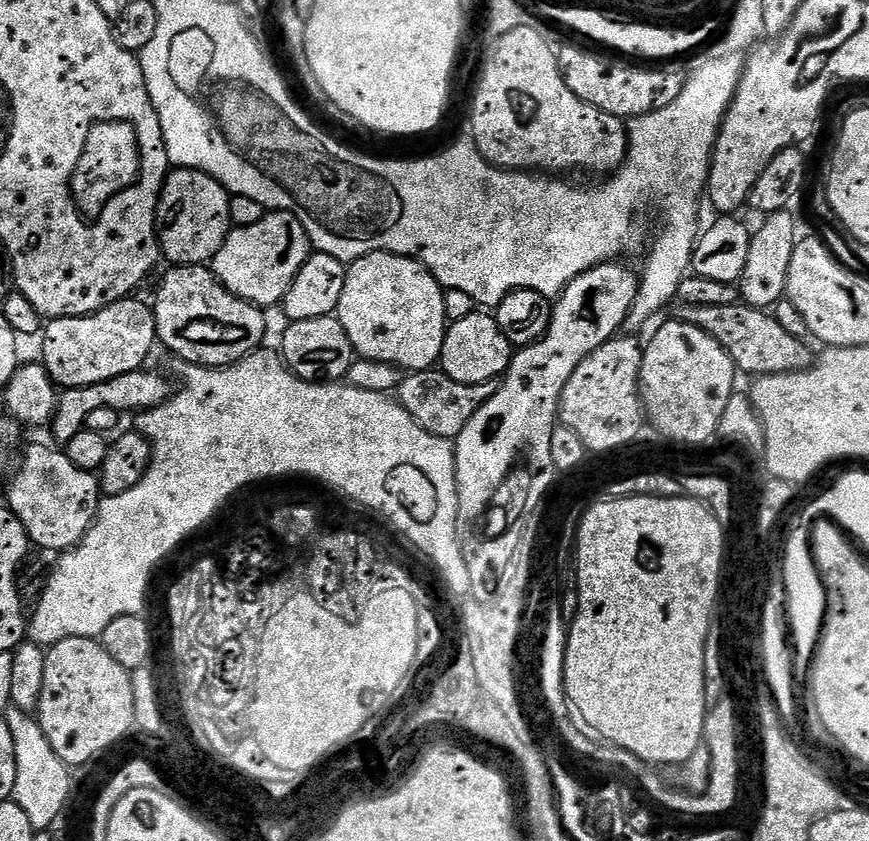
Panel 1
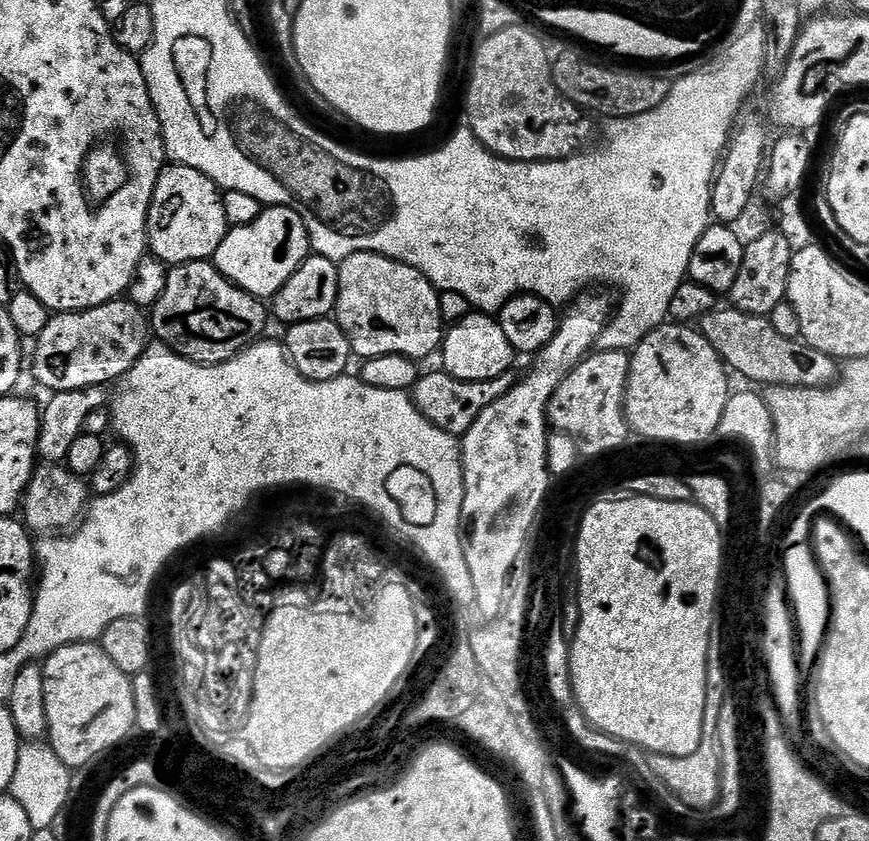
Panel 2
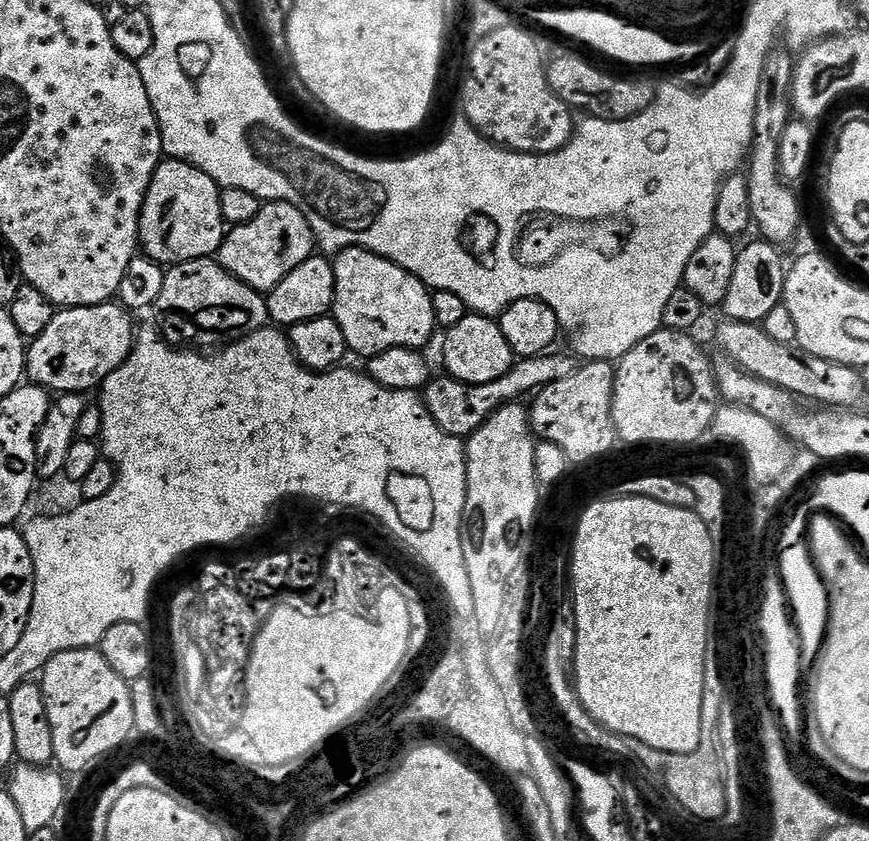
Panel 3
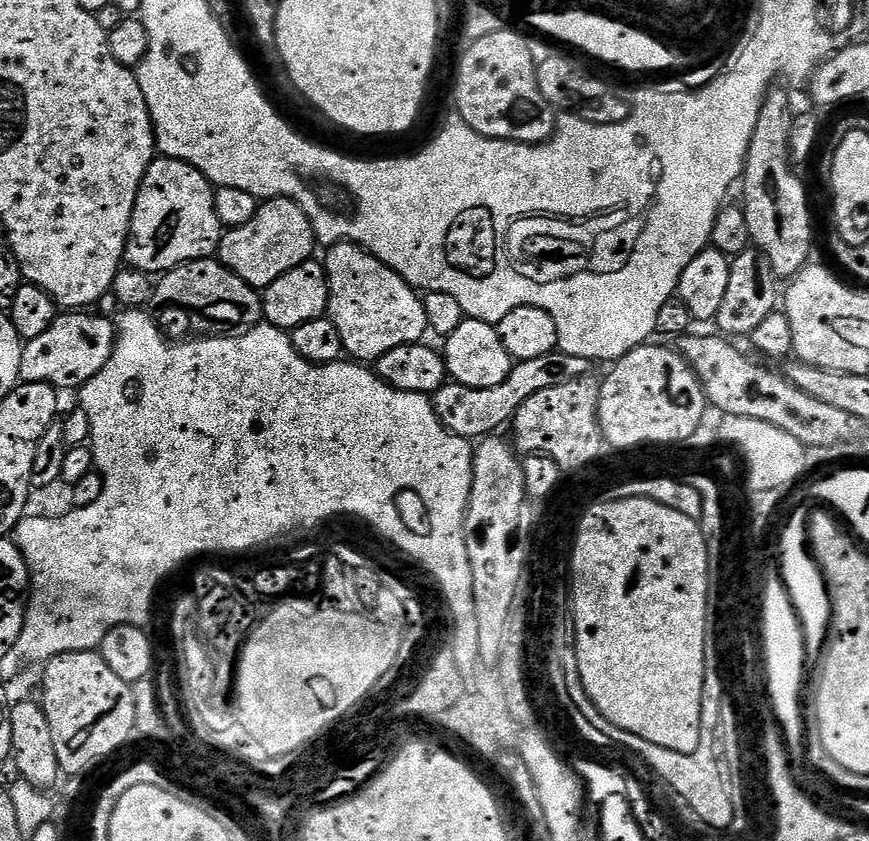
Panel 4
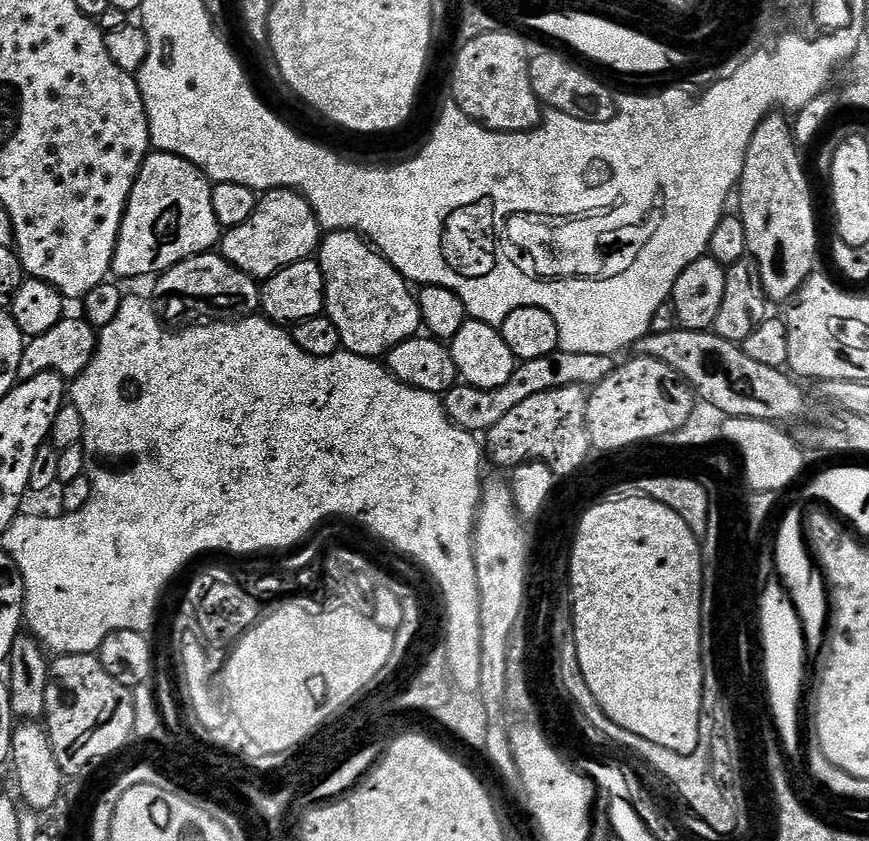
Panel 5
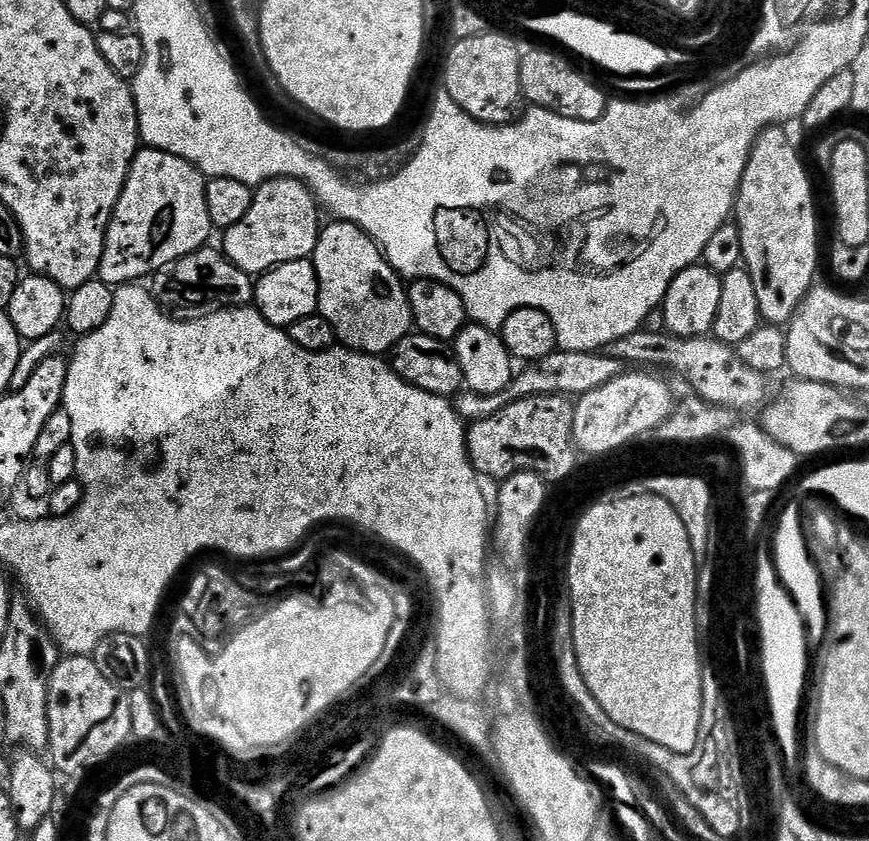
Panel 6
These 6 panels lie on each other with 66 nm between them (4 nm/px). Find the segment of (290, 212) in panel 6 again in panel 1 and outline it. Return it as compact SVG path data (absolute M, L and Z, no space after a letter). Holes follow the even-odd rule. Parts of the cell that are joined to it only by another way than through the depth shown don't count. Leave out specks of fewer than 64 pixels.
M269 211L261 220L254 222L254 226L233 227L224 239L224 244L218 250L218 254L211 260L210 267L216 273L216 277L226 286L226 290L268 310L271 309L271 304L279 305L283 301L286 290L290 290L290 282L294 282L298 270L302 270L309 255L308 235L302 222L298 222L298 218L289 212Z

